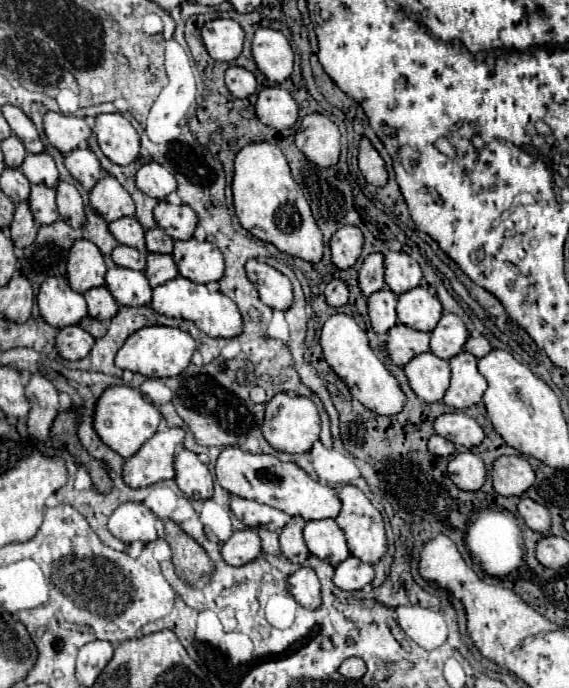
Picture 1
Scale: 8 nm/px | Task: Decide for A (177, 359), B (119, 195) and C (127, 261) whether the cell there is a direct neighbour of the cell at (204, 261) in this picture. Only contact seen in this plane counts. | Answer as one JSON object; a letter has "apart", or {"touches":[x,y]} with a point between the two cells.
{"A":"apart","B":"apart","C":"apart"}

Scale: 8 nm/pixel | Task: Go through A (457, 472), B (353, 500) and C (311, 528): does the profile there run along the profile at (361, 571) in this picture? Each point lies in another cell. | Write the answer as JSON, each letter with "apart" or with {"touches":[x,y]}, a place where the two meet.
{"A":"apart","B":{"touches":[361,559]},"C":{"touches":[342,561]}}

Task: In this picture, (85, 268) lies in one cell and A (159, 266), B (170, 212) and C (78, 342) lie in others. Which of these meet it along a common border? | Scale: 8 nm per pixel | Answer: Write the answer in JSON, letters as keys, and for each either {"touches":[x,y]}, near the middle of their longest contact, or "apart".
{"A":"apart","B":"apart","C":"apart"}

